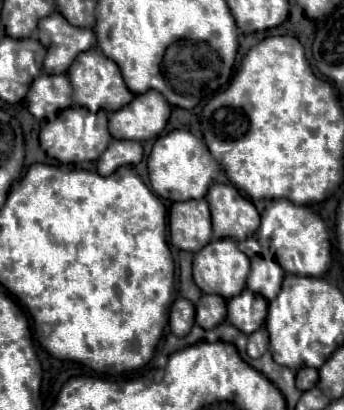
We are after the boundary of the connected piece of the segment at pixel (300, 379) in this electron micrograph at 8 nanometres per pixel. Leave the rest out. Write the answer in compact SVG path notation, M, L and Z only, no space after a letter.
M299 369L297 371L297 389L309 391L311 387L315 387L317 379L319 379L319 373L315 369Z

